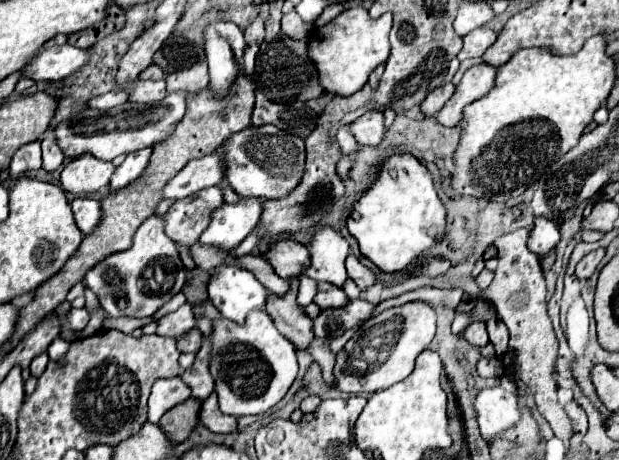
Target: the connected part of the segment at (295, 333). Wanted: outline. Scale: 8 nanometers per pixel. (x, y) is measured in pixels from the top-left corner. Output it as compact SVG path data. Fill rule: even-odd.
M291 279L291 293L287 297L271 295L267 299L267 313L275 321L281 335L285 335L297 349L307 351L309 345L315 341L313 321L297 303L297 283L299 279Z

